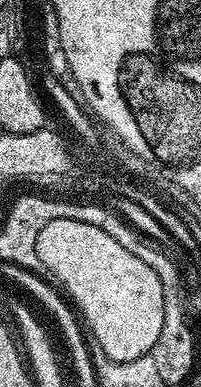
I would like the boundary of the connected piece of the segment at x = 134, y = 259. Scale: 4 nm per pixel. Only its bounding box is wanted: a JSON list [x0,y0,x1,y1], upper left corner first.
[36,219,163,362]

